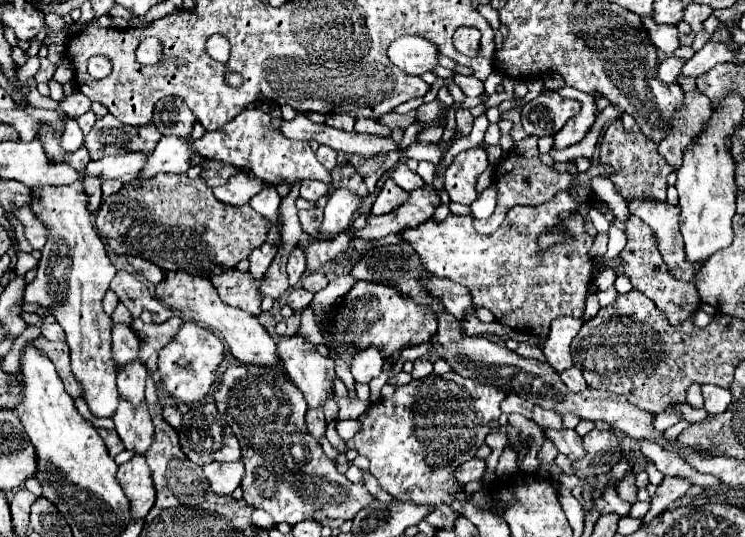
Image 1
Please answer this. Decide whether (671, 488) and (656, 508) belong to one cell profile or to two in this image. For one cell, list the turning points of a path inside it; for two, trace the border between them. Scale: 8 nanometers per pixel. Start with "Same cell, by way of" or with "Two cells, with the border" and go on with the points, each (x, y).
Same cell, by way of (666, 497)

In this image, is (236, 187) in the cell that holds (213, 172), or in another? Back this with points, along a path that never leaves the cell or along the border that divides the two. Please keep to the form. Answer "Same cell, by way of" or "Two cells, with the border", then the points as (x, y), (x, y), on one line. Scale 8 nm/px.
Two cells, with the border (213, 189), (228, 183), (233, 176), (242, 172), (242, 169)

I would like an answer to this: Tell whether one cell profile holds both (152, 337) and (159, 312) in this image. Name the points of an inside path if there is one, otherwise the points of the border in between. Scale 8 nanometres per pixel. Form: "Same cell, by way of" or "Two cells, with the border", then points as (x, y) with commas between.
Two cells, with the border (153, 322), (155, 324), (162, 324), (163, 322), (170, 320), (174, 315)

